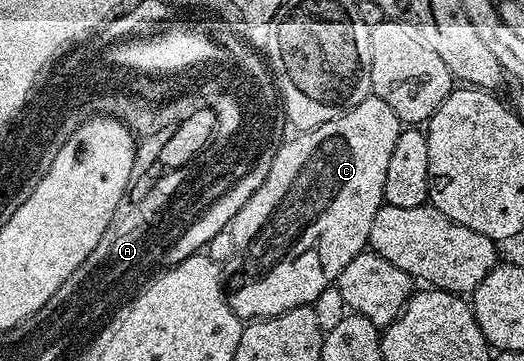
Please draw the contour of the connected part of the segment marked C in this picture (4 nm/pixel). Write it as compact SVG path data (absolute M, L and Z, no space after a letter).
M372 95L361 103L357 103L357 107L345 111L339 117L329 119L329 123L321 123L321 127L296 132L294 134L296 137L292 141L287 141L274 150L275 158L269 175L261 178L260 186L253 191L253 195L249 195L249 199L245 200L229 226L233 235L235 253L225 265L225 292L229 307L240 319L276 317L302 305L311 305L317 299L317 295L321 295L321 291L332 288L333 283L338 282L341 271L345 271L346 265L349 264L349 259L353 259L368 248L369 231L373 227L373 219L377 211L385 204L383 200L385 170L389 167L389 155L393 155L393 146L397 143L397 135L400 131L401 123L397 115L393 115L393 107L389 107L389 103Z

